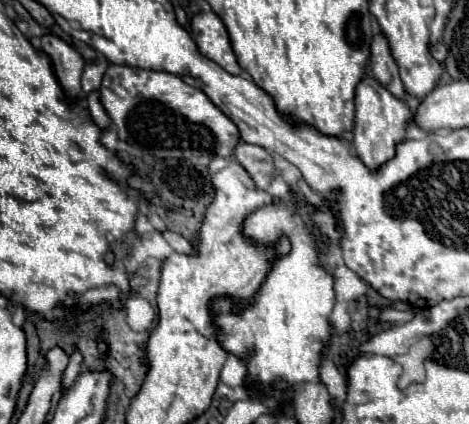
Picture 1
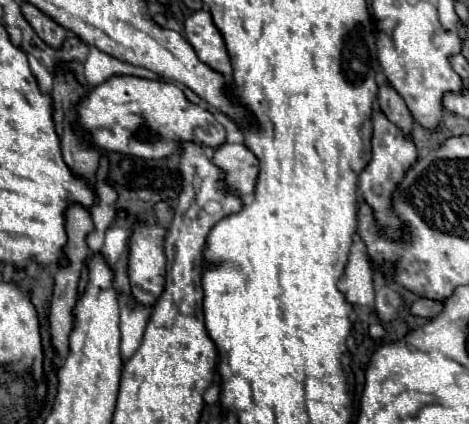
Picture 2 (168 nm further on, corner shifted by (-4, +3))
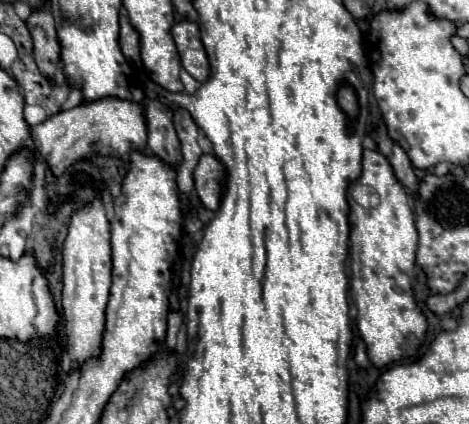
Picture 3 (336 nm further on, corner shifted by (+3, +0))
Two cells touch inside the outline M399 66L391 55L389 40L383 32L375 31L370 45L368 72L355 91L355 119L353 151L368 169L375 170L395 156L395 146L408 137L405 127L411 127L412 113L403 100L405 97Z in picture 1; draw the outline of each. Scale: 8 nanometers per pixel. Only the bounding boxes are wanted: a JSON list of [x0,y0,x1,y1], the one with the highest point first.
[[368,30,406,100],[353,72,412,170]]

